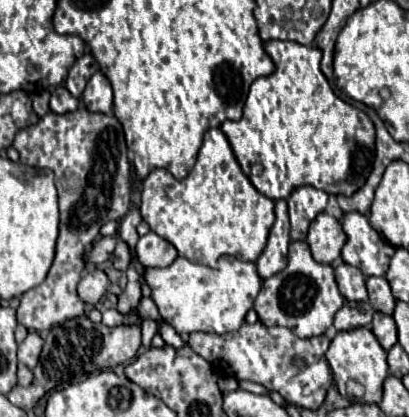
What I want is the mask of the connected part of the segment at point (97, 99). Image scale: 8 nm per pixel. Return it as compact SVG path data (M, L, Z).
M96 71L90 77L82 93L82 101L86 109L92 113L104 113L104 115L112 113L112 87L110 87L110 81L100 71Z

